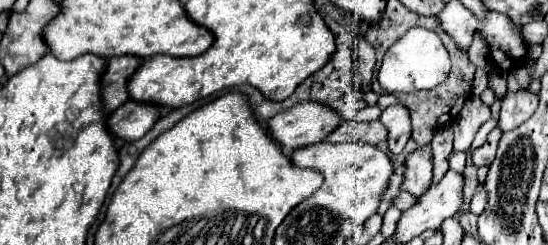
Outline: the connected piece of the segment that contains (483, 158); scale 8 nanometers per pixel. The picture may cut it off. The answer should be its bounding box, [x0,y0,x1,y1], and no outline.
[473,128,501,168]

